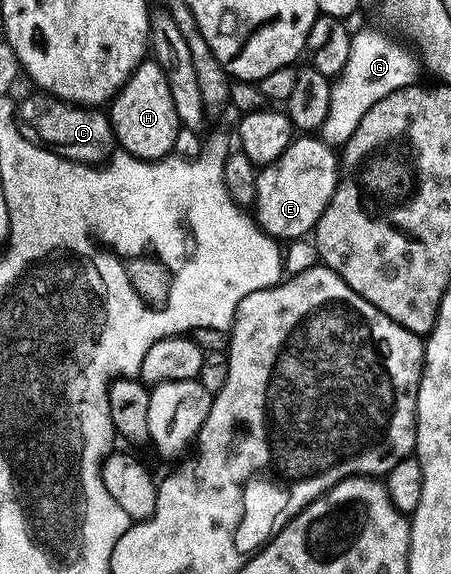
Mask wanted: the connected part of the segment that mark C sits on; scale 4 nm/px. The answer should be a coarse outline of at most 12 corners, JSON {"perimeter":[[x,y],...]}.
{"perimeter":[[35,91],[18,102],[21,135],[65,159],[102,166],[111,118]]}

